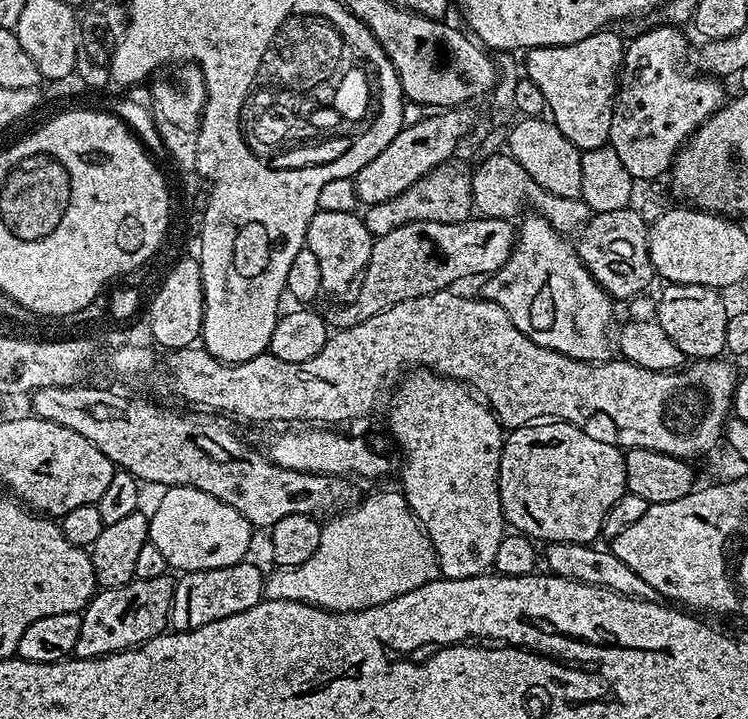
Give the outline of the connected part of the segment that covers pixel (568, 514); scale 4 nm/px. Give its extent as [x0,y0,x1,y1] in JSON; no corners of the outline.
[500,420,626,545]

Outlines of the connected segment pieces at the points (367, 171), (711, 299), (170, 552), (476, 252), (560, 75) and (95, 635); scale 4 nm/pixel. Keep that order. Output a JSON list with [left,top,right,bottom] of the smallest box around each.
[[354,110,472,206],[656,283,730,360],[148,485,254,572],[335,216,517,328],[522,29,626,151],[74,574,176,660]]

